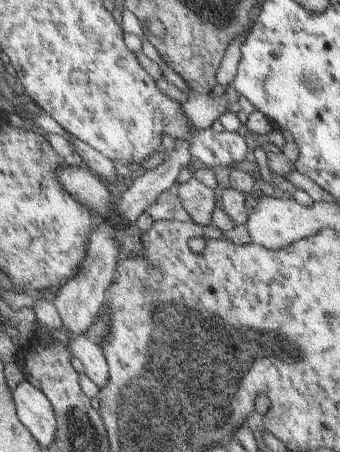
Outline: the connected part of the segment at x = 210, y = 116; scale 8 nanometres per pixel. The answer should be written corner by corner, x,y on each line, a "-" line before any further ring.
230,83
226,85
224,93
214,98
189,90
182,105
183,116
191,122
194,130
205,130
210,128
222,113
226,113
232,103
238,101
238,96

